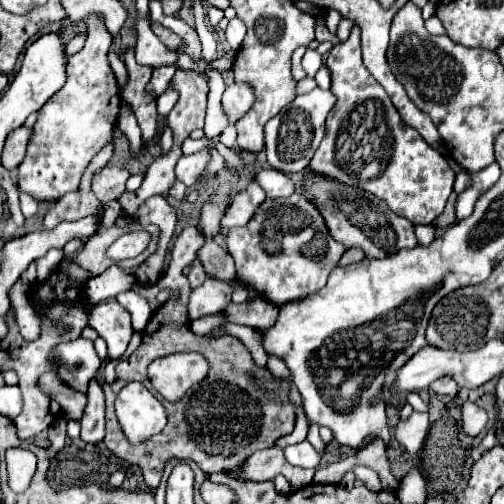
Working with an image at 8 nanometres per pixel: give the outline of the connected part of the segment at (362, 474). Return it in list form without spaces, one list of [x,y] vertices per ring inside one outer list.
[[[352,469],[352,473],[354,473],[356,479],[360,479],[370,491],[380,491],[380,479],[378,479],[378,475],[376,475],[374,471],[370,471],[370,469]]]

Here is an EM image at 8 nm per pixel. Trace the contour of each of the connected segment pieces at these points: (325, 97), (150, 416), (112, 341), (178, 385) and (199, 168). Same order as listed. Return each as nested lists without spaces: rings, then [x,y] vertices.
[[[314,89],[306,95],[298,95],[290,105],[286,105],[276,117],[272,117],[266,123],[266,153],[268,153],[268,163],[284,173],[298,173],[302,171],[314,151],[318,149],[322,137],[324,137],[324,121],[330,109],[334,107],[336,97],[330,91]]]
[[[140,382],[128,383],[118,394],[115,412],[124,435],[132,443],[140,443],[166,425],[166,411],[162,403]]]
[[[102,301],[100,305],[94,305],[88,325],[106,341],[110,359],[120,357],[126,351],[134,333],[130,315],[118,301]]]
[[[176,353],[152,363],[152,385],[170,401],[182,399],[194,381],[208,373],[208,363],[198,353]]]
[[[208,145],[206,149],[202,149],[194,155],[184,155],[176,165],[176,179],[182,181],[186,187],[194,187],[206,171],[206,165],[212,157],[210,153],[212,153],[212,147]]]

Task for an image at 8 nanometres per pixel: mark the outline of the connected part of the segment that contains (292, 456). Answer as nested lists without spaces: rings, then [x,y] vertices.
[[[302,441],[302,443],[296,443],[296,445],[288,445],[284,449],[284,455],[286,455],[288,463],[292,463],[292,465],[300,465],[300,467],[316,465],[318,467],[322,463],[324,451],[314,449],[314,445],[310,441]]]

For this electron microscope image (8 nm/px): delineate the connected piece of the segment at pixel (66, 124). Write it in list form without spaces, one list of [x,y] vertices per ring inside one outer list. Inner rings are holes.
[[[90,15],[84,23],[88,25],[86,45],[68,59],[66,85],[38,111],[26,157],[16,169],[18,189],[38,201],[60,199],[66,193],[78,191],[84,169],[112,139],[112,129],[118,121],[122,99],[108,61],[112,37],[100,17]]]

